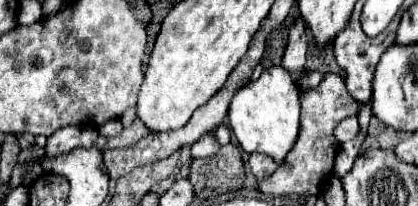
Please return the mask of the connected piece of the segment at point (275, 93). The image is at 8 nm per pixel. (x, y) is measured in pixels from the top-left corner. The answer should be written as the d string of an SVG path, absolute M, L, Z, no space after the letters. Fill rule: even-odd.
M282 67L264 69L256 81L244 85L232 99L228 123L238 145L246 153L262 153L276 159L276 163L282 163L298 137L298 121L300 121L298 97L300 97L298 85L286 69Z

